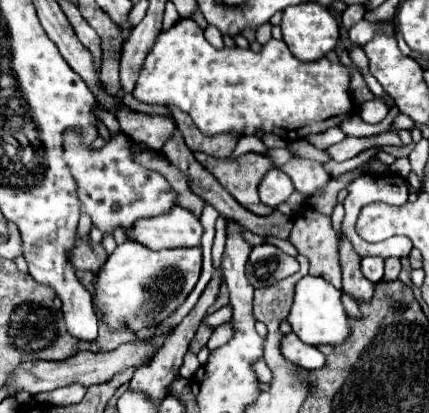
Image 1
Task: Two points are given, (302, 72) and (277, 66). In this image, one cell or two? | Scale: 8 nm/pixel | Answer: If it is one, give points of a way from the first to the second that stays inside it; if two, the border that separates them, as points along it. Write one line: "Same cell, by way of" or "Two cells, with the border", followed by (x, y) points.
Same cell, by way of (290, 70)

